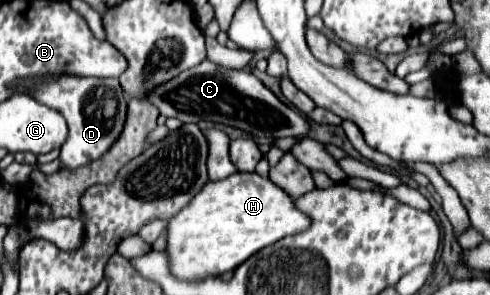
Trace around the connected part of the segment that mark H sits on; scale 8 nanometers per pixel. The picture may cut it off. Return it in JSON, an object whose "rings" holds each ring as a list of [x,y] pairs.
{"rings":[[[233,173],[227,179],[221,181],[209,181],[191,201],[185,209],[181,209],[179,215],[175,215],[169,221],[167,227],[167,253],[171,257],[171,271],[179,279],[205,279],[209,275],[223,275],[225,271],[237,269],[243,261],[247,261],[253,253],[261,251],[267,245],[277,243],[279,239],[287,235],[297,235],[305,229],[309,229],[311,219],[307,213],[299,211],[295,201],[279,189],[269,179],[257,175],[257,173]]]}

